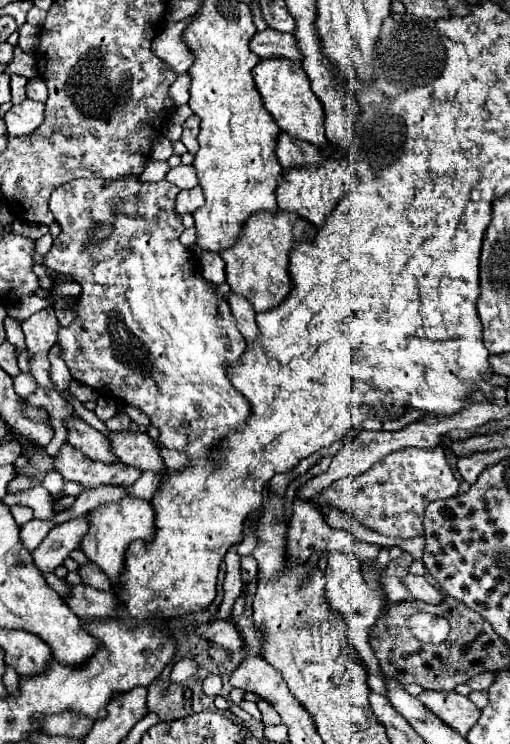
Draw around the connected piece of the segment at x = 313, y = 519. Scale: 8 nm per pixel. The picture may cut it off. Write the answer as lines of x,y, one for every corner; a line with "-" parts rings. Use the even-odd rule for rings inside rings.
298,494
292,500
292,520
290,520
290,530
288,530
288,558
292,562
302,562
308,560
312,554
322,554
324,550
344,550
344,552
352,552
358,556
358,560
370,560
374,556
378,556
380,546
376,544
366,544
356,540
348,530
334,530
326,524
320,508
312,502
312,500
304,500

